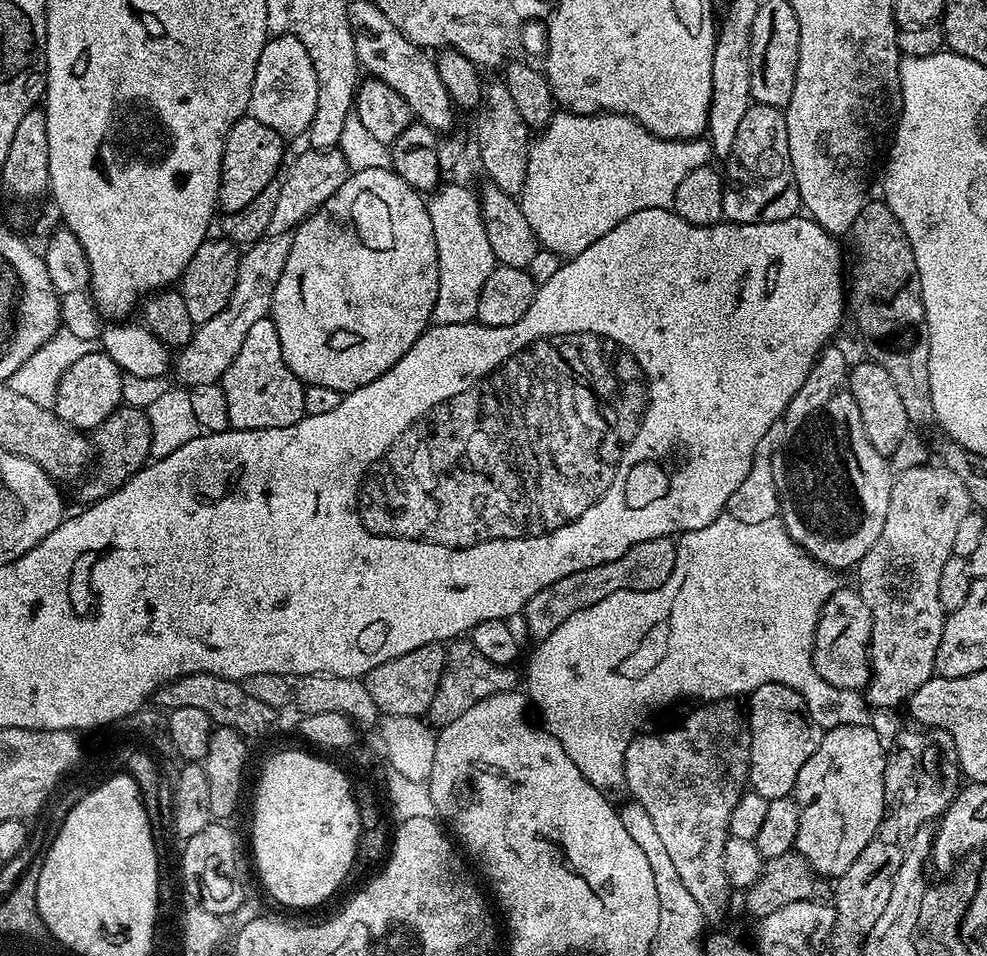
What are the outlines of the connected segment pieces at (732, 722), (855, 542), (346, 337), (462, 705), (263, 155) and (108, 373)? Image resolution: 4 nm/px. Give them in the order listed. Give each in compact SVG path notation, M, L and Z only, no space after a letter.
M729 698L726 700L717 700L715 702L704 702L689 714L684 720L684 728L668 728L665 732L644 732L633 736L632 741L628 744L626 750L626 758L624 759L624 784L629 788L631 799L637 800L642 804L643 809L650 814L650 819L654 822L654 829L666 846L667 853L670 854L671 861L674 862L675 869L678 870L679 877L682 878L683 885L687 891L697 902L698 908L703 914L705 921L720 920L728 912L728 907L732 904L732 895L734 889L732 883L726 878L726 870L722 862L722 854L724 853L724 844L728 841L728 819L732 813L732 807L740 801L740 797L746 791L748 784L748 729L746 727L746 716L743 711L736 709L737 701Z
M829 346L821 352L810 370L806 382L802 382L798 394L794 394L787 410L784 411L782 417L784 433L780 439L780 444L776 447L776 453L772 456L774 482L780 495L778 516L784 525L784 529L788 531L794 543L809 556L813 556L819 564L837 570L843 570L843 568L855 569L859 565L860 559L870 550L870 546L874 546L874 542L878 542L878 534L882 534L882 526L886 523L886 510L890 510L890 490L894 479L894 471L889 464L889 457L878 454L878 450L874 450L874 446L870 446L870 438L866 438L866 426L862 426L862 414L858 414L858 402L854 402L854 394L850 390L849 371L850 360L844 357L842 349Z
M391 168L353 171L334 190L330 198L316 212L311 212L303 222L297 224L292 232L290 254L286 258L286 266L282 266L282 278L278 278L278 286L274 286L272 295L272 311L270 319L278 330L278 342L282 342L282 358L286 366L307 386L330 386L331 389L347 394L374 382L386 370L390 370L418 342L418 338L432 324L434 298L438 298L438 246L434 242L434 226L430 223L430 214L425 197L406 182Z
M457 638L451 641L446 648L444 673L438 682L434 702L430 702L430 710L426 717L428 723L437 729L445 728L450 722L462 718L462 714L466 714L470 706L478 706L478 702L494 694L513 691L517 687L516 670L512 666L490 662L490 658L482 658L482 654L474 650L471 639Z
M245 114L230 126L224 143L220 167L220 194L218 208L221 213L237 212L242 206L254 202L254 197L266 187L266 182L277 179L281 171L285 141L281 135Z
M103 350L92 354L85 354L74 365L62 374L58 382L54 411L62 422L71 428L94 430L110 414L122 404L122 376L121 368L109 358Z

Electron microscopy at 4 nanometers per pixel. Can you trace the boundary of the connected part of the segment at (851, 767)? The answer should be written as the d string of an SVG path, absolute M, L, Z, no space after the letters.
M838 726L827 729L821 735L820 745L814 750L814 754L810 754L810 758L806 758L806 766L798 770L794 799L800 813L794 848L812 867L817 877L838 878L846 874L846 870L850 870L854 863L854 858L862 854L866 842L874 838L884 817L884 771L887 761L886 744L880 741L879 734L872 726Z

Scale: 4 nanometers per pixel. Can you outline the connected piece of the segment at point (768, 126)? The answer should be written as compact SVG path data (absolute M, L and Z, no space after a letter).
M753 103L742 117L732 152L726 157L728 176L724 180L724 220L734 224L782 222L801 211L798 186L794 182L794 166L790 166L790 142L786 138L786 118L774 106Z

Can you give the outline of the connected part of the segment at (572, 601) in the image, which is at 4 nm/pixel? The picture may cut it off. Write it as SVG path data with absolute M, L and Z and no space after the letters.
M659 536L650 538L646 542L632 544L622 558L614 558L610 562L602 562L598 566L590 566L586 570L578 570L574 574L566 574L566 578L558 578L558 582L550 582L538 594L534 594L530 605L530 632L537 641L544 640L570 614L578 610L586 610L586 606L594 606L594 602L602 602L602 598L610 598L610 594L618 594L618 590L630 590L631 592L645 592L654 590L670 578L670 570L674 570L674 558L676 557L676 540L671 536Z

